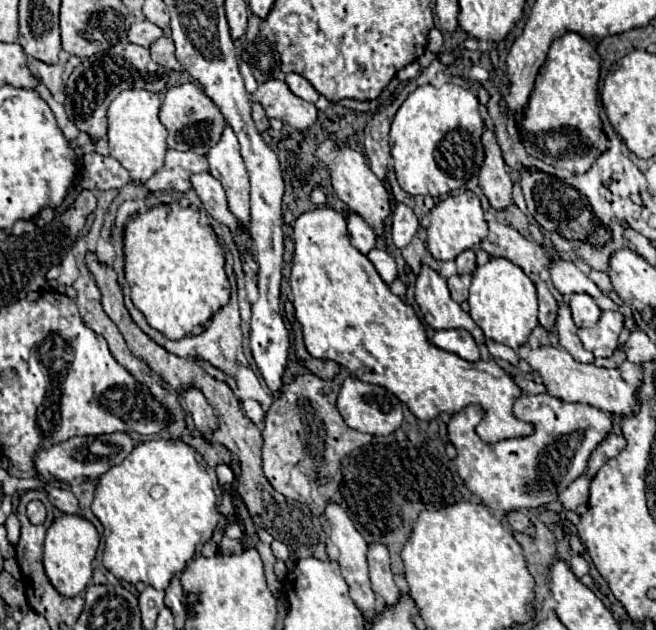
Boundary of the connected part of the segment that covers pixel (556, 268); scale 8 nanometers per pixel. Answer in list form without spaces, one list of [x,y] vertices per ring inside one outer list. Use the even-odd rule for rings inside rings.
[[[559,261],[559,265],[551,265],[549,269],[551,281],[555,289],[561,295],[573,295],[573,293],[587,293],[595,299],[599,309],[603,311],[621,311],[621,307],[609,299],[581,269],[577,269],[571,261]]]

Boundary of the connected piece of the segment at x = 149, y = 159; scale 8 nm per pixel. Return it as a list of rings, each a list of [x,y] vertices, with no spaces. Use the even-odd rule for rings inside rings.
[[[129,89],[123,91],[109,105],[109,149],[111,157],[117,159],[127,171],[133,183],[143,185],[149,177],[163,169],[165,153],[167,153],[167,129],[159,121],[159,97],[157,93],[149,93],[145,89]]]

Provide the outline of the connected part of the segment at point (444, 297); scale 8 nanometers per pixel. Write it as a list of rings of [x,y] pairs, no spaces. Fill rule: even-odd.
[[[425,263],[421,265],[421,273],[415,283],[415,301],[425,323],[433,329],[467,329],[477,343],[485,343],[483,331],[475,325],[469,313],[463,313],[459,303],[451,299],[445,279]]]

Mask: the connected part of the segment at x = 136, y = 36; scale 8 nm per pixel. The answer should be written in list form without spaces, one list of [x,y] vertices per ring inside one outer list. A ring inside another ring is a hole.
[[[141,21],[141,23],[133,23],[129,27],[129,41],[131,43],[137,43],[137,45],[143,45],[143,47],[149,47],[153,45],[159,37],[165,35],[165,29],[157,27],[155,23],[151,21]]]

